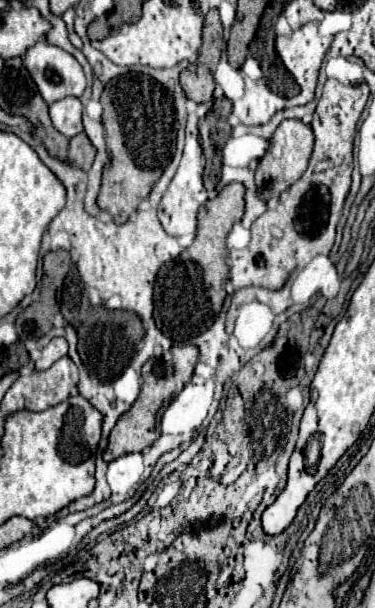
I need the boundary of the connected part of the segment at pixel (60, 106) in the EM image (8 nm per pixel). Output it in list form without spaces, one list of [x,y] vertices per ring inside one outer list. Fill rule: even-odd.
[[[65,97],[49,107],[53,127],[59,133],[63,133],[67,139],[71,139],[83,131],[81,111],[83,111],[83,105],[77,97]]]

